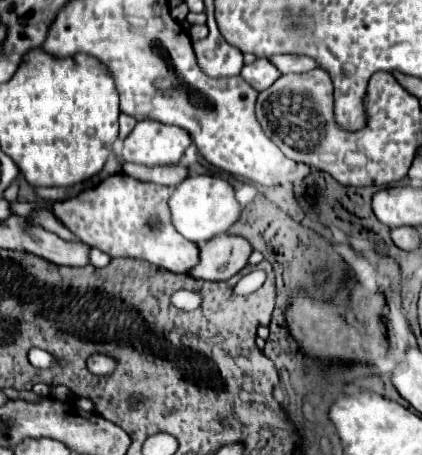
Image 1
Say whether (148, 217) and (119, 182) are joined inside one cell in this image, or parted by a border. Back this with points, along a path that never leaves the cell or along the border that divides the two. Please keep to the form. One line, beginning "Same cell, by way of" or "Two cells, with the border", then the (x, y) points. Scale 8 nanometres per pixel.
Same cell, by way of (132, 201)

